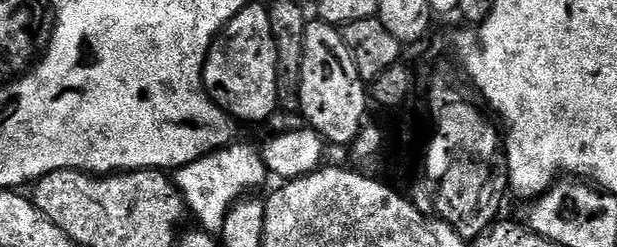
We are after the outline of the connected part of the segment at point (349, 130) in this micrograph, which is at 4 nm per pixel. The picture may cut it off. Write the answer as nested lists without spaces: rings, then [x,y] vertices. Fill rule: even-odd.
[[[311,21],[306,28],[304,40],[304,60],[302,61],[302,79],[299,84],[300,114],[307,118],[309,129],[315,130],[327,143],[334,146],[349,147],[361,133],[366,118],[366,102],[368,106],[368,86],[362,81],[360,72],[356,72],[356,64],[352,64],[352,52],[348,52],[348,44],[344,44],[339,27],[329,26],[326,22]]]

